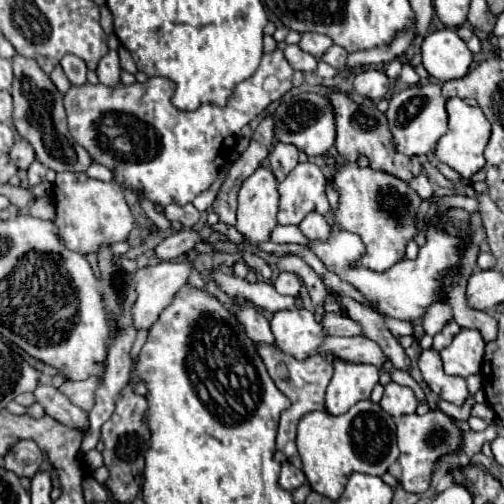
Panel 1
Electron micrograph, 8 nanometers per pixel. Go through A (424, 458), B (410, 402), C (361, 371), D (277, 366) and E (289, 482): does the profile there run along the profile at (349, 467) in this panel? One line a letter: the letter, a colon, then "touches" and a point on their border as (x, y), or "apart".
A: touches (397, 440)
B: touches (386, 411)
C: touches (347, 410)
D: touches (296, 433)
E: touches (304, 474)

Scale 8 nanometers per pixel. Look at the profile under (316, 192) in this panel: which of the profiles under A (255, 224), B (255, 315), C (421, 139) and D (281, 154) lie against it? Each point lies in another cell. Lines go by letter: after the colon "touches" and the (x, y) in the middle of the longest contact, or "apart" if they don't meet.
A: touches (278, 203)
B: apart
C: apart
D: touches (288, 173)

